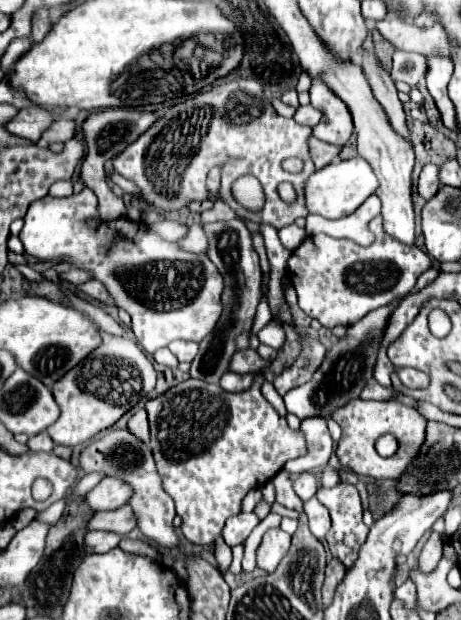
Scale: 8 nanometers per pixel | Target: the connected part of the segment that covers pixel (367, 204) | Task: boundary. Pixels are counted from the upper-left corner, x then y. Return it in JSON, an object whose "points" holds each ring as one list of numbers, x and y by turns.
{"points":[[373,196,361,204,361,210,355,210,353,214,339,220,307,216,307,234,329,234,335,238,349,238,367,246,374,241,368,224,379,212,381,212,381,200]]}

